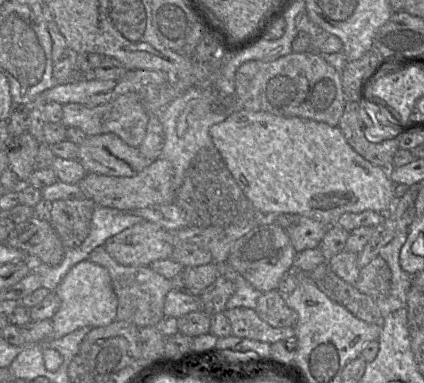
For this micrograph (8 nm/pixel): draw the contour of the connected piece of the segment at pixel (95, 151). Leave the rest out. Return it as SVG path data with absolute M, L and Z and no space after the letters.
M113 133L88 136L79 145L77 160L86 173L95 173L113 177L131 177L141 172L153 160L146 159L138 148L129 146Z

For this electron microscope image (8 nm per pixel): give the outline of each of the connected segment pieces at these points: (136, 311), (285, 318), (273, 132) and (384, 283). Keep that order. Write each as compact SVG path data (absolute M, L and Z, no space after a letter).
M104 246L95 248L88 260L107 270L117 299L116 321L125 321L138 328L156 326L164 316L164 302L173 288L170 280L155 272L150 266L123 266L116 262Z
M278 290L262 293L255 312L273 327L294 327L298 320L298 314L288 307L285 296Z
M242 109L211 126L209 134L233 178L261 216L299 214L331 226L344 213L366 210L381 212L391 209L396 201L395 183L389 178L388 169L373 165L359 155L338 126L301 117Z
M379 255L361 268L355 287L373 299L388 296L391 287L391 271Z

